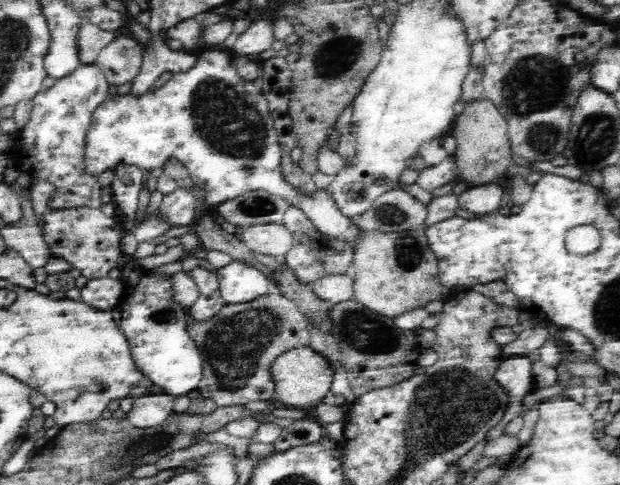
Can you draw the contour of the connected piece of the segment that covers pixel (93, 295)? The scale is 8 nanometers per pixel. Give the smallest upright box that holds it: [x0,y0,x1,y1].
[81,276,126,311]

